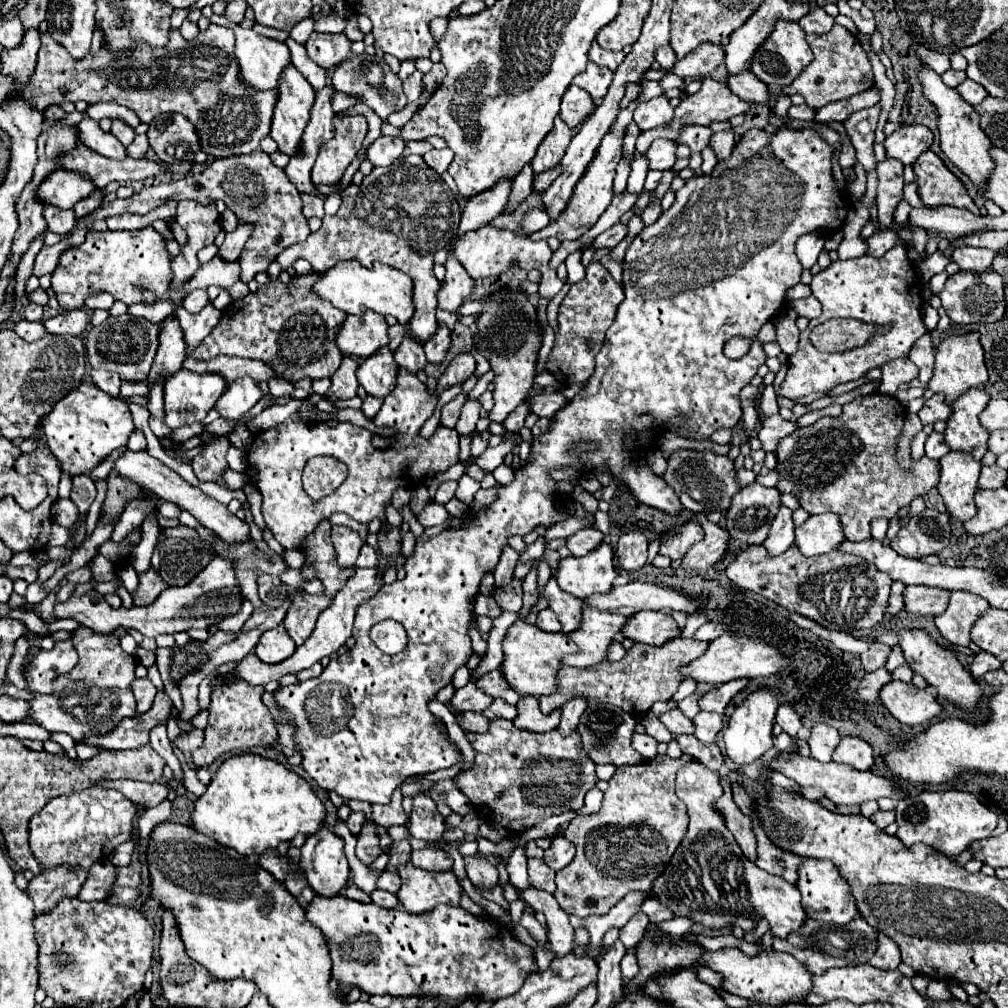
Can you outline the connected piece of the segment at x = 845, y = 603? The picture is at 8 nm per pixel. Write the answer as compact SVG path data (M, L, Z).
M749 546L727 566L725 574L737 586L773 600L789 612L807 616L827 630L841 632L873 628L885 614L893 582L885 572L879 572L873 564L851 554L835 550L807 558L795 546L775 558L767 558L765 548L761 546Z

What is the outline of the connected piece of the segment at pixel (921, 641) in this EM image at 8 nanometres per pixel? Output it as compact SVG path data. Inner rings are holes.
M917 628L901 630L899 632L899 646L901 646L905 662L911 666L911 670L915 674L921 674L927 680L927 684L937 688L937 694L941 698L945 698L961 708L967 708L971 712L977 708L977 702L981 698L981 688L973 680L971 672L957 660L955 652L939 646L925 630L917 630Z

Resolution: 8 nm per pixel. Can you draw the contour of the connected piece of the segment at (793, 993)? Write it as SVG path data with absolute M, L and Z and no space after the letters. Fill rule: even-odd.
M763 934L757 956L747 956L741 948L729 946L717 952L703 952L699 964L715 970L723 978L723 990L737 994L747 1000L757 1000L765 1004L785 1004L785 1002L803 1002L803 996L811 988L811 974L787 952L775 952L771 948L771 934Z

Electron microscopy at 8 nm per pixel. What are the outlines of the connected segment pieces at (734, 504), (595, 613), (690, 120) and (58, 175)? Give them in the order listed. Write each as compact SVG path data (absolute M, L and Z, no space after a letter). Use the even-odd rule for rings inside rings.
M755 482L741 488L725 512L729 536L741 544L763 544L779 504L781 494L775 488L765 488Z
M587 608L581 618L581 626L573 630L573 634L565 634L571 638L577 646L577 654L567 654L561 664L575 666L575 668L587 668L597 662L605 660L607 646L611 644L613 636L621 630L625 624L625 616L617 616L611 612L601 612L595 608Z
M703 78L703 80L701 80L701 90L699 90L697 94L687 96L685 100L681 100L681 104L675 108L675 116L673 116L671 122L667 122L665 126L659 126L659 128L655 128L655 130L645 130L645 132L639 134L637 144L635 144L635 152L637 152L637 154L643 154L643 152L651 146L651 142L653 142L655 138L675 140L675 138L679 136L679 134L677 134L679 128L685 126L685 124L709 126L709 124L715 122L715 120L729 120L729 118L735 116L735 114L747 114L747 112L751 110L751 106L753 106L753 104L749 104L749 102L737 98L737 96L735 96L729 88L725 88L721 82L715 82L715 80L711 80L711 78Z
M55 170L39 186L37 198L59 208L73 208L79 200L93 194L97 186L85 178L85 174L73 174L73 170Z

